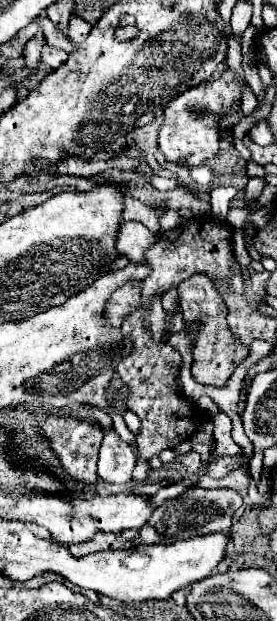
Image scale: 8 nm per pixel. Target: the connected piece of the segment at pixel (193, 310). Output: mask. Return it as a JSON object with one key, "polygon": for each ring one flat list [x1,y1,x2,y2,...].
{"polygon":[[197,272,191,278,183,280,177,286,177,292,179,292,179,304,183,308,185,328,193,320,203,322,203,328,199,330,199,336,197,336,195,348,193,348,191,374,193,374,195,382,202,385,225,386,225,382,229,380,233,370,249,356,249,348,245,344,241,344,241,340,231,332,231,328,227,324,227,304,219,296,217,288,211,284,211,278,203,272]]}

